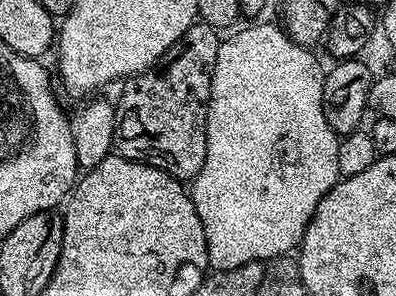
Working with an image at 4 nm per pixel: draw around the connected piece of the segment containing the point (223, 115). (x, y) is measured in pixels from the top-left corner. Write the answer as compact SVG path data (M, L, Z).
M249 23L246 29L238 28L230 32L219 47L219 55L215 59L215 71L211 75L211 95L205 124L207 155L203 159L203 167L191 181L191 196L195 203L195 211L199 211L199 219L203 223L209 265L214 270L240 267L252 261L264 263L272 257L292 254L301 244L303 235L315 215L315 207L319 207L327 191L331 191L331 187L335 187L342 178L339 171L339 137L327 123L327 115L323 115L323 83L326 70L321 69L316 55L313 54L314 50L293 41L280 24L277 24L278 26L257 24L261 23Z

